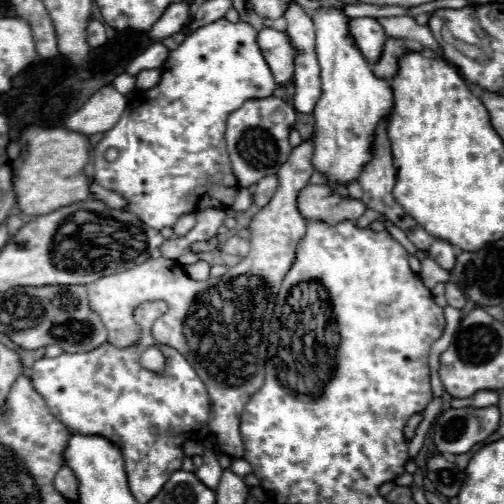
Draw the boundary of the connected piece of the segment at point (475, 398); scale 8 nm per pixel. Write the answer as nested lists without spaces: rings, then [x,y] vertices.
[[[482,389],[476,391],[472,397],[464,397],[464,399],[452,399],[452,407],[490,407],[498,403],[498,393],[490,391],[490,389]]]

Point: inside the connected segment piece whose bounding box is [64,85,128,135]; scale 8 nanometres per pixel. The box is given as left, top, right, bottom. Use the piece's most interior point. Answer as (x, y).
(100, 113)

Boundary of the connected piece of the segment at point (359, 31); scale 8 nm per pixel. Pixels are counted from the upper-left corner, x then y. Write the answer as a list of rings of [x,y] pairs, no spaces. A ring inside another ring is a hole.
[[[374,17],[352,19],[352,37],[356,37],[356,45],[360,45],[360,51],[364,57],[368,57],[368,63],[374,65],[380,59],[386,41],[386,33],[380,21]]]

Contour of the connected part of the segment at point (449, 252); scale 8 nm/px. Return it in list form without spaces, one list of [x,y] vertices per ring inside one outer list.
[[[436,239],[436,241],[432,243],[432,247],[428,249],[428,255],[430,255],[442,269],[446,269],[446,271],[450,271],[450,269],[454,267],[456,249],[454,249],[450,243],[442,241],[442,239]]]

